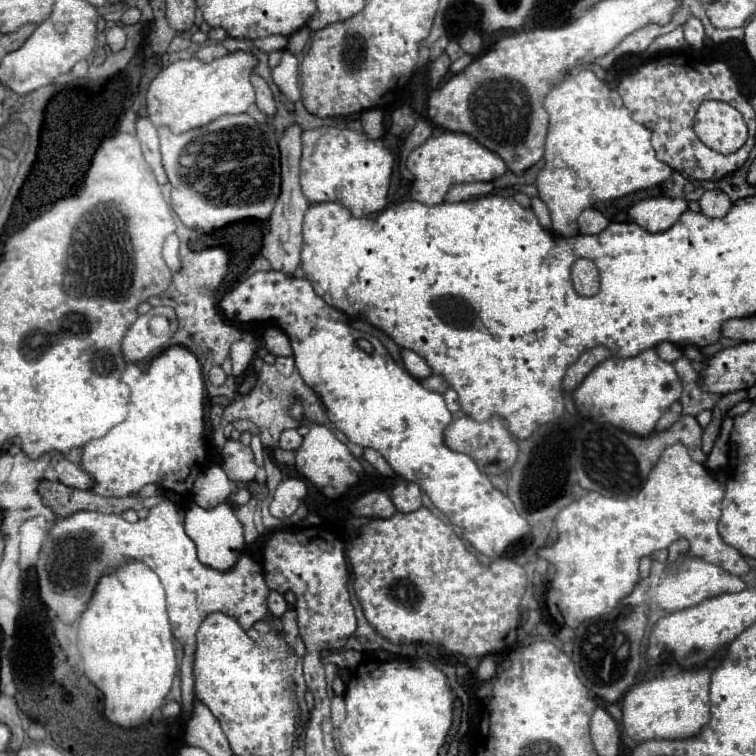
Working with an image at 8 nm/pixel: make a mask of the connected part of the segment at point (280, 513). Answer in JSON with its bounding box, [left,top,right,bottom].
[271,478,307,518]

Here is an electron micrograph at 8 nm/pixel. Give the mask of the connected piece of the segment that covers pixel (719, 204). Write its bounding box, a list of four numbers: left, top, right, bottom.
[699,190,733,218]

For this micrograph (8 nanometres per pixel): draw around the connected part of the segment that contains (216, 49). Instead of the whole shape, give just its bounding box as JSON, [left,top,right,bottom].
[195,44,227,62]

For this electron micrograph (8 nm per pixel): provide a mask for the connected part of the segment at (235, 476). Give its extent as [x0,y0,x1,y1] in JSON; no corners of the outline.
[221,438,259,482]

